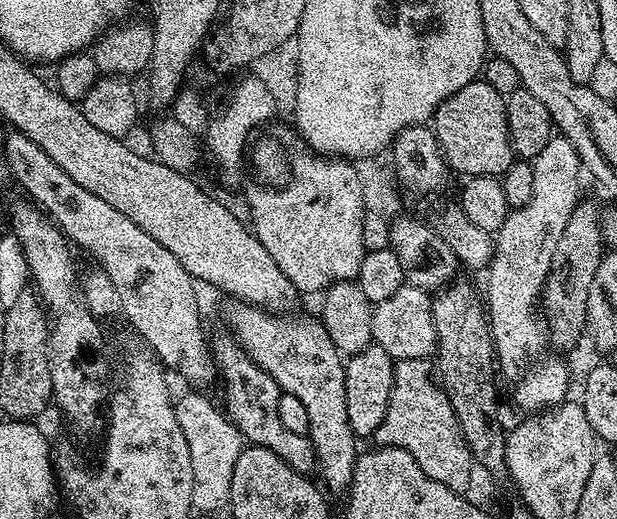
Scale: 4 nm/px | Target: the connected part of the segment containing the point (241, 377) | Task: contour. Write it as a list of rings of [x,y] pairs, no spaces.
[[[212,335],[209,340],[211,356],[215,359],[218,379],[223,380],[223,402],[225,415],[231,424],[240,432],[248,445],[265,450],[273,450],[277,458],[289,462],[293,470],[304,474],[316,471],[315,448],[311,445],[311,437],[293,434],[281,423],[277,415],[277,402],[280,390],[277,382],[252,362],[251,356],[235,341],[234,336]]]

